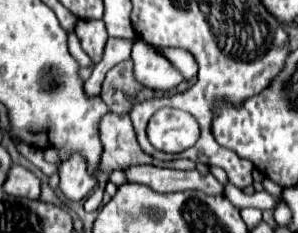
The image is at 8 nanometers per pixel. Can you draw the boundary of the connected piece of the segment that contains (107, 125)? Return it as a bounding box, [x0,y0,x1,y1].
[101,114,195,172]

